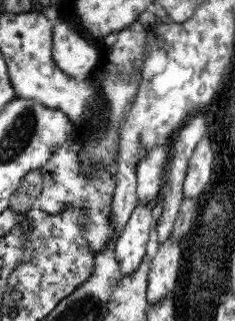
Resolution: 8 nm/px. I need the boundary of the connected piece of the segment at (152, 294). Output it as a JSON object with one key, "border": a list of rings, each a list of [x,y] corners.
{"border":[[[168,238],[163,244],[159,245],[158,253],[154,255],[152,265],[150,265],[148,289],[146,289],[149,305],[155,304],[170,295],[176,287],[180,267],[182,267],[180,240]]]}

